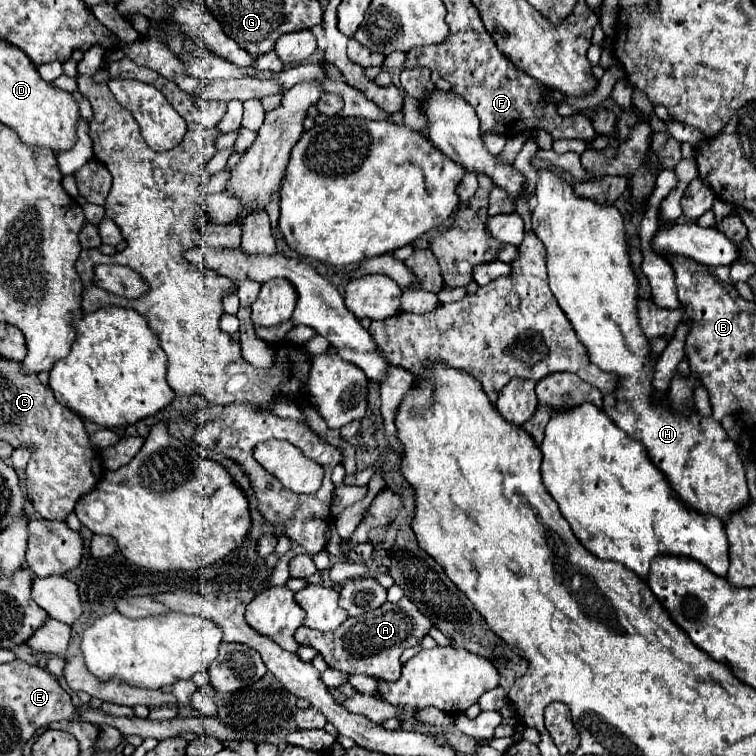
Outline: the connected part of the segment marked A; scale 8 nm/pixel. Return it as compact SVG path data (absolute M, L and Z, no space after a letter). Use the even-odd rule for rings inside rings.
M401 598L397 604L391 604L391 602L385 602L383 606L375 608L375 610L369 610L367 614L361 614L357 618L347 618L335 632L319 632L319 630L311 630L311 628L305 628L305 626L299 626L295 630L295 640L303 646L311 646L315 648L327 662L329 668L335 668L343 674L367 674L367 676L373 676L373 678L379 678L379 680L397 680L399 678L399 668L401 668L401 654L403 650L411 648L411 646L417 646L423 636L427 636L427 632L431 630L433 622L421 614L417 610L417 606L409 600L409 598Z

